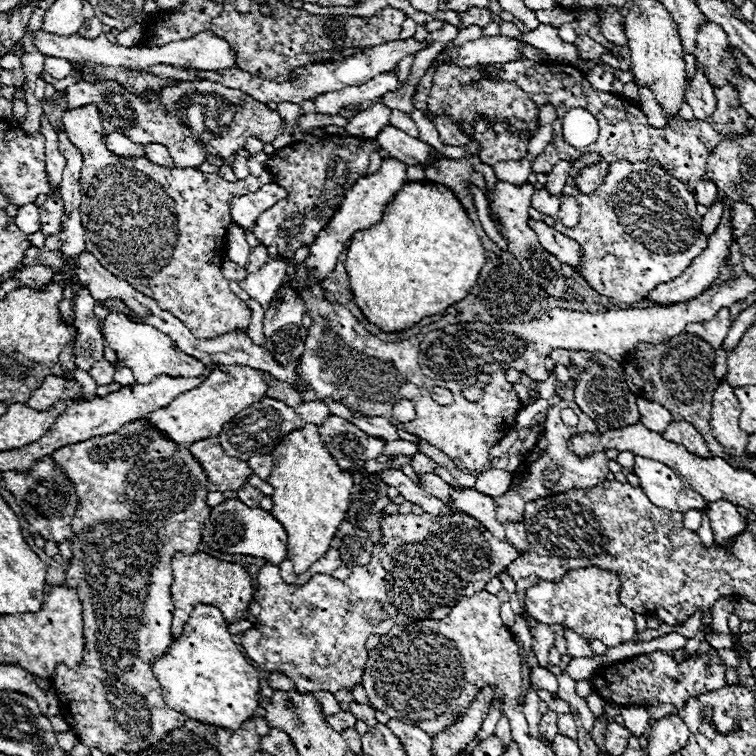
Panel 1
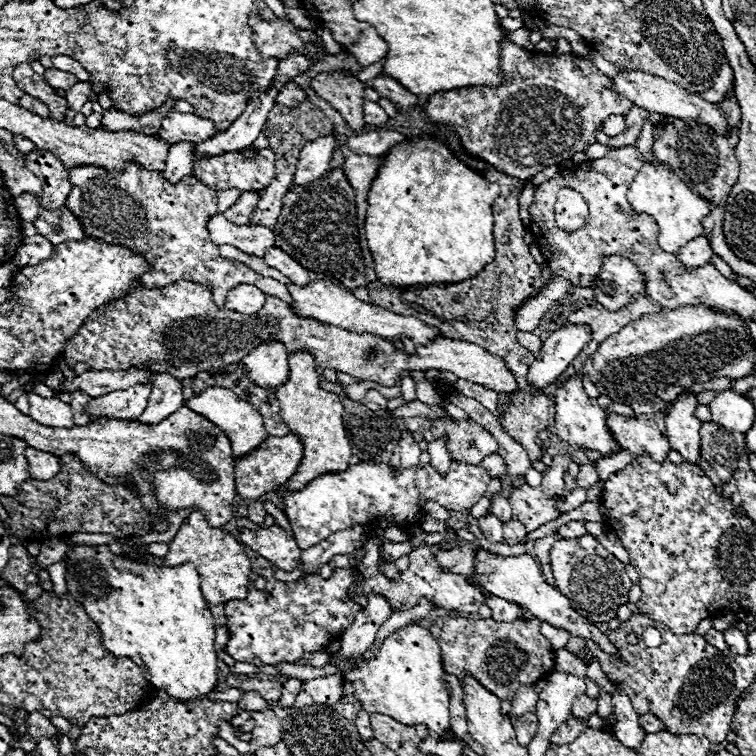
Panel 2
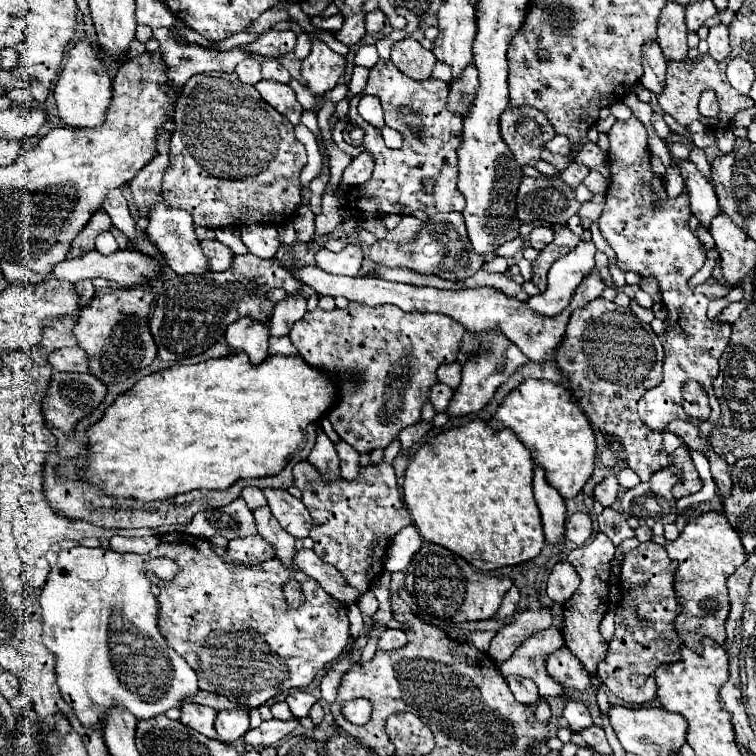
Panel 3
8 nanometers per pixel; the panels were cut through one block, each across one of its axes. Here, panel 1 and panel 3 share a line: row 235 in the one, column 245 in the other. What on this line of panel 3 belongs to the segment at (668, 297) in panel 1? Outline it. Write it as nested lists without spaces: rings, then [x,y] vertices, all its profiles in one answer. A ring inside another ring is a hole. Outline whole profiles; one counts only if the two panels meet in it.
[[[224,710],[218,712],[216,716],[216,732],[218,732],[218,740],[232,744],[238,738],[242,738],[248,730],[250,722],[248,722],[248,712],[236,712],[236,710]]]

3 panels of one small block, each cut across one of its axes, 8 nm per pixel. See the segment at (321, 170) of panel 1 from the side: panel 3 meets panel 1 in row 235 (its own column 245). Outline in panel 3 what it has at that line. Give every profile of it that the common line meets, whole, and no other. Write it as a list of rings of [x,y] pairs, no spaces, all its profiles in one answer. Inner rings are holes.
[[[254,254],[234,256],[232,266],[218,274],[168,276],[158,286],[160,294],[150,320],[152,336],[158,346],[158,358],[174,362],[206,352],[206,348],[220,342],[226,326],[236,322],[240,316],[268,324],[276,304],[268,300],[266,294],[274,288],[282,288],[288,294],[298,294],[302,290],[302,282],[294,280],[294,276],[290,276],[290,272],[286,272],[276,258],[262,260]]]

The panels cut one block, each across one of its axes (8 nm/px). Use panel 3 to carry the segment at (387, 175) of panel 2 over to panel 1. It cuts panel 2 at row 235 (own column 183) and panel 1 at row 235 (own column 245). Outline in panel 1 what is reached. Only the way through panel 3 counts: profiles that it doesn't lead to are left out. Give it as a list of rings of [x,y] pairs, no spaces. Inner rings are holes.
[[[406,182],[400,194],[396,194],[384,210],[384,218],[372,224],[368,230],[358,230],[354,234],[348,246],[346,268],[352,294],[356,296],[360,310],[384,332],[394,332],[412,328],[418,324],[418,320],[442,314],[450,304],[464,300],[464,296],[468,296],[468,292],[474,288],[484,260],[486,256],[480,236],[454,192],[444,184]]]

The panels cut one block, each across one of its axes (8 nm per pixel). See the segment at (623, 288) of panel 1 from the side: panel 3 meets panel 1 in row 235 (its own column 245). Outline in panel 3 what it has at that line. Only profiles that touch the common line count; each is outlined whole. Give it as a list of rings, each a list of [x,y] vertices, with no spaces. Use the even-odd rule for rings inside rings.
[[[172,532],[162,536],[148,538],[126,538],[112,536],[110,546],[118,554],[138,554],[142,560],[148,556],[170,556],[178,562],[180,574],[172,582],[162,582],[148,572],[152,584],[160,586],[160,612],[162,612],[162,632],[170,642],[170,648],[176,650],[198,674],[200,690],[210,690],[214,694],[226,696],[228,700],[238,700],[250,708],[268,702],[288,688],[306,688],[314,676],[332,660],[336,660],[346,644],[350,642],[350,622],[348,606],[330,596],[318,580],[299,570],[286,568],[280,558],[270,558],[252,566],[224,562],[212,550],[212,544],[204,538],[192,538],[190,534]],[[290,578],[296,578],[302,584],[306,602],[300,608],[290,608],[282,594],[278,592],[282,584]]]

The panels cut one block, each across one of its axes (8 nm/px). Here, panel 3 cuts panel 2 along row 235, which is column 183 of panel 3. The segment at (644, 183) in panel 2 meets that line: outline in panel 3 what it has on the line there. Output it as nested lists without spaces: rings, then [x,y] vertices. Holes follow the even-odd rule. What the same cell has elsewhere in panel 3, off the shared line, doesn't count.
[[[84,546],[60,550],[58,562],[52,566],[40,594],[40,606],[44,618],[42,642],[56,656],[60,692],[86,728],[102,732],[106,714],[114,706],[126,708],[136,720],[150,720],[170,708],[178,708],[198,692],[196,672],[168,646],[160,632],[160,606],[146,578],[146,562],[140,562],[138,556],[122,556],[114,550]]]

